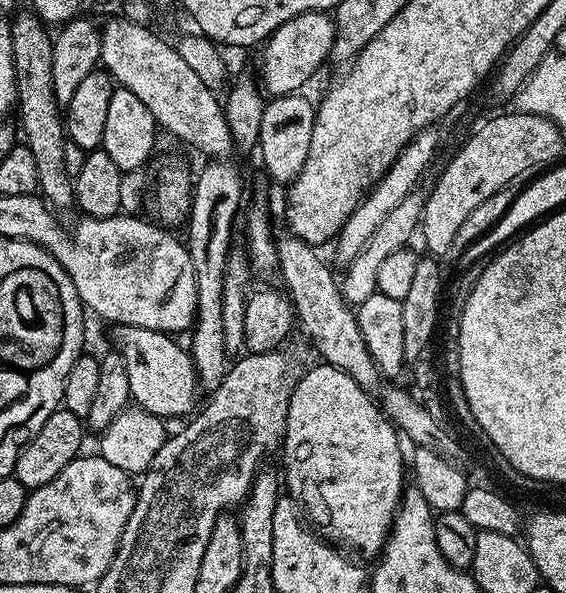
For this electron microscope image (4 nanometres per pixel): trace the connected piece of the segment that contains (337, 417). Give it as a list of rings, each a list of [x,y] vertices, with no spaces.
[[[319,362],[316,368],[309,369],[304,376],[302,373],[295,381],[287,407],[287,428],[283,432],[281,453],[286,491],[287,488],[291,491],[288,492],[290,499],[314,525],[318,535],[356,557],[375,558],[387,545],[387,536],[399,512],[399,503],[403,501],[405,452],[403,456],[400,433],[384,416],[382,407],[371,401],[371,396],[372,393],[353,382],[349,374],[329,363]]]

